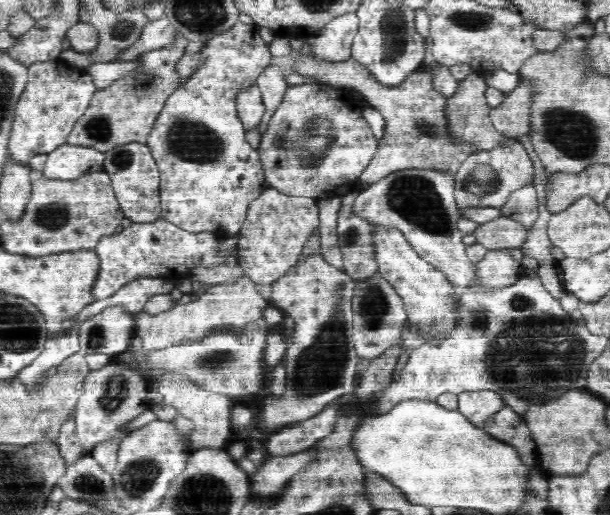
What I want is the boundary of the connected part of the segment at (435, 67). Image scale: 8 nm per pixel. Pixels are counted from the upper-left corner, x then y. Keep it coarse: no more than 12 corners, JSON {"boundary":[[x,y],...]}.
{"boundary":[[422,47],[419,68],[429,76],[430,88],[445,98],[458,81],[433,50]]}

